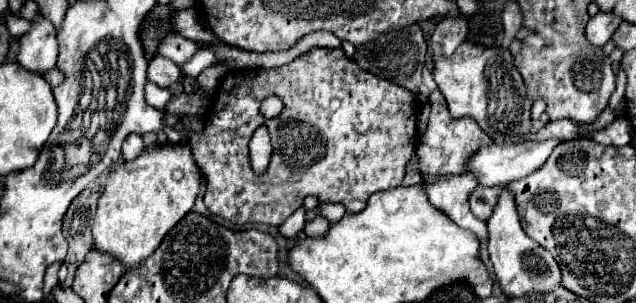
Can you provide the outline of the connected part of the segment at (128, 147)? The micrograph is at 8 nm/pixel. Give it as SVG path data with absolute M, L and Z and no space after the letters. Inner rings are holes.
M128 135L122 143L122 157L124 161L130 161L130 159L136 159L144 149L144 143L142 143L142 137L140 135Z

